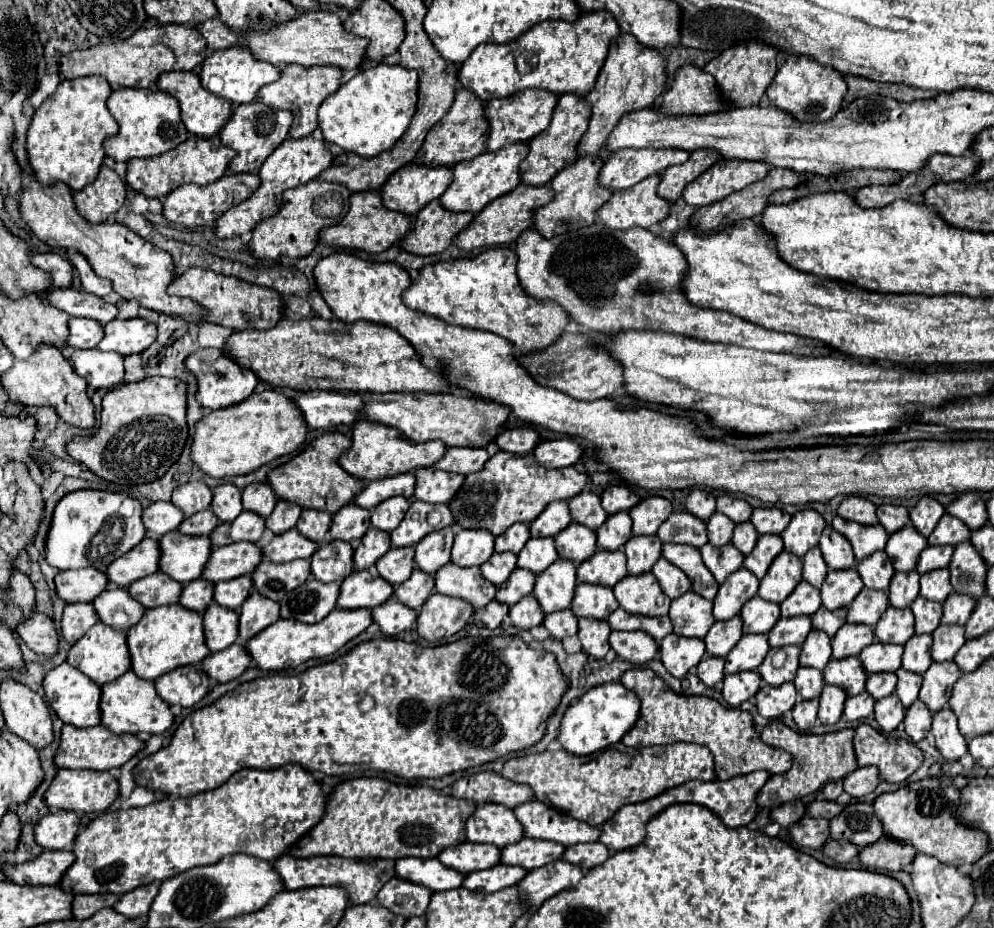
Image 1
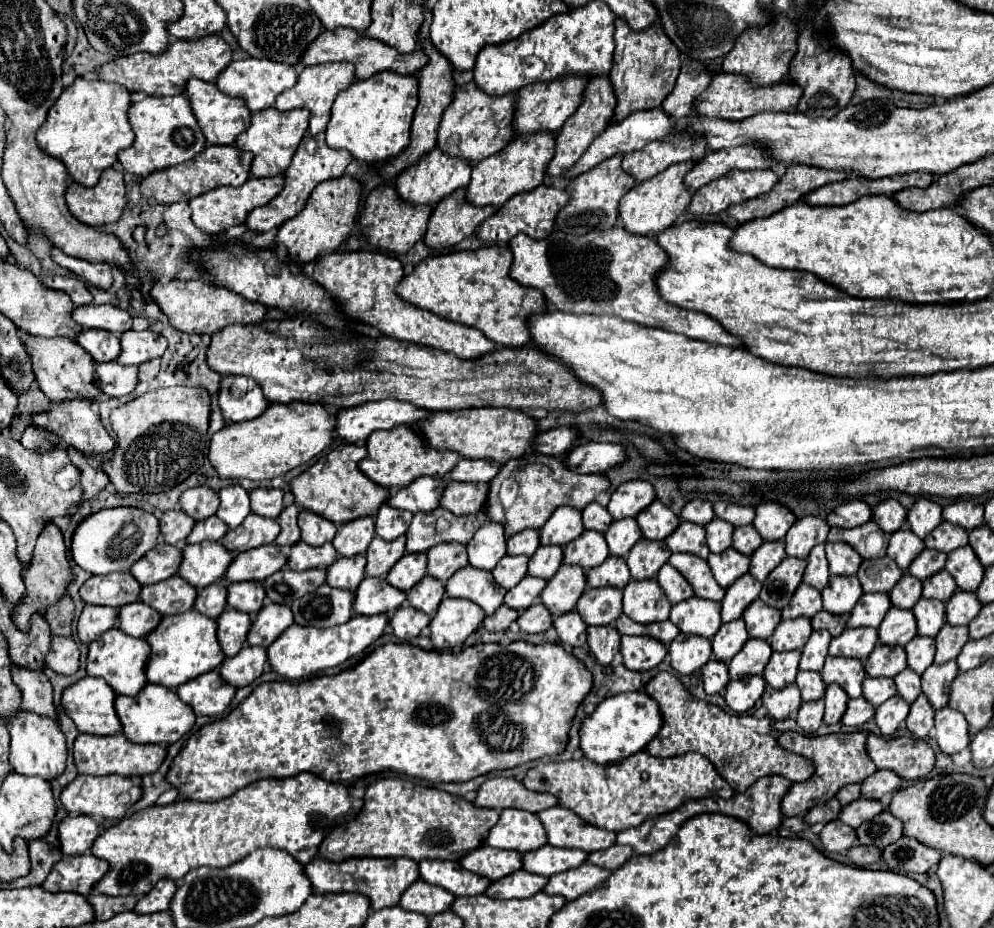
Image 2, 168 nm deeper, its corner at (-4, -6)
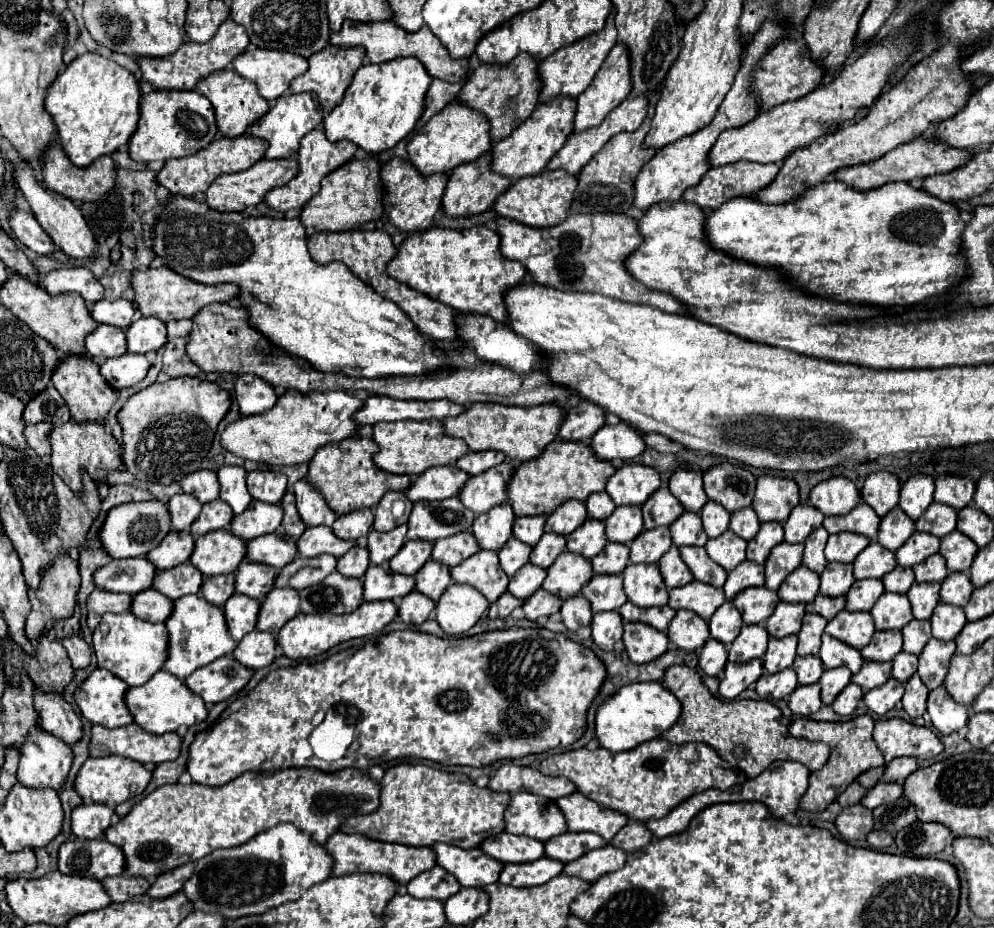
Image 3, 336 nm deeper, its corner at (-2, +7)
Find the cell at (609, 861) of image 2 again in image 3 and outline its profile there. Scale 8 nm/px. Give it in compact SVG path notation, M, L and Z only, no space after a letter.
M628 822L610 842L616 848L622 848L626 852L634 852L640 850L642 846L646 846L652 840L652 832L646 828L644 822Z

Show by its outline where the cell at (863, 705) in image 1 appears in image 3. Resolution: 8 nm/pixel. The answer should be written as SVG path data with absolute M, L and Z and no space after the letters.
M848 684L848 686L836 696L836 700L832 702L832 710L834 710L836 714L840 714L840 716L852 714L854 708L856 708L856 704L862 700L862 694L864 694L864 692L862 692L860 686Z

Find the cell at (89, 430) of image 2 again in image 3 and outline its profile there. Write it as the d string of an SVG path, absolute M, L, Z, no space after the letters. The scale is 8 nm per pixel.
M70 420L68 424L56 426L50 436L52 442L52 470L66 482L66 486L74 494L82 494L82 472L86 470L90 478L100 484L106 480L108 474L116 472L122 466L122 448L116 442L114 436L110 436L104 428L104 424L76 424L76 420Z

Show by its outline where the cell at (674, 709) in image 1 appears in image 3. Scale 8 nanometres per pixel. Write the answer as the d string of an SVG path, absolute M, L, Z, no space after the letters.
M672 666L662 684L682 700L678 724L664 734L664 740L672 744L704 742L712 746L728 764L732 764L732 768L742 770L748 778L756 778L776 760L796 760L806 764L812 772L820 770L828 762L830 748L820 742L790 736L788 726L782 722L782 710L774 702L716 698L702 684L700 674L688 666Z

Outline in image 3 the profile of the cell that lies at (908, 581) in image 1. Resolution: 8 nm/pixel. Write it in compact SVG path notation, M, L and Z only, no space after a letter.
M896 566L892 572L888 572L884 578L884 588L886 592L896 592L896 594L906 594L908 588L914 584L914 572L912 568Z

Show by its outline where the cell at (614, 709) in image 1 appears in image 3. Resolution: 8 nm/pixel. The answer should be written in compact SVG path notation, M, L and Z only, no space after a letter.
M638 682L628 684L608 698L596 712L596 736L600 744L612 752L632 750L642 742L662 736L680 718L680 700L662 686L662 682Z

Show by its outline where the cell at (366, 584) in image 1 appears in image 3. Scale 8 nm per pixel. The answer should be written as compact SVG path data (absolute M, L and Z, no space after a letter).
M370 566L364 578L364 600L394 600L414 590L414 576L396 574L382 566Z

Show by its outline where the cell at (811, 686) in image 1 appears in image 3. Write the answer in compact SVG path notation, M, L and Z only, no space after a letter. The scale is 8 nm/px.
M796 656L792 670L798 674L798 684L814 684L824 672L822 660L818 656Z

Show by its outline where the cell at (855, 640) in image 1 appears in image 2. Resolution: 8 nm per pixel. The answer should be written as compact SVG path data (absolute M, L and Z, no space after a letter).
M860 627L860 629L846 629L840 637L834 637L830 643L830 655L834 657L854 657L860 661L866 661L874 643L874 629Z

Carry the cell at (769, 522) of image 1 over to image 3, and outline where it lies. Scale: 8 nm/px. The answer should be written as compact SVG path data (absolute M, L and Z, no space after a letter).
M770 474L758 478L752 508L760 522L784 522L798 504L800 496L796 482Z

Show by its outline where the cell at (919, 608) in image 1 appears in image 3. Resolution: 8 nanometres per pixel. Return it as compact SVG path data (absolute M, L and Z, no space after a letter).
M938 582L912 584L906 596L912 604L912 616L916 620L926 620L932 616L936 604L940 602L940 584Z

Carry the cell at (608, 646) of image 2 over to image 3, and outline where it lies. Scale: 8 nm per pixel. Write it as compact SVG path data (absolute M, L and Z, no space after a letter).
M598 612L592 618L592 638L598 648L612 650L622 638L622 618L618 612Z

